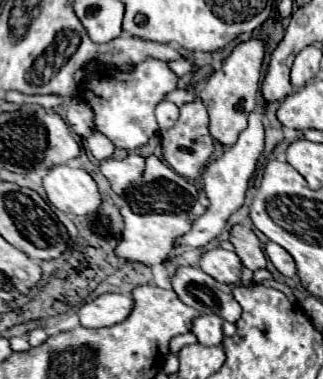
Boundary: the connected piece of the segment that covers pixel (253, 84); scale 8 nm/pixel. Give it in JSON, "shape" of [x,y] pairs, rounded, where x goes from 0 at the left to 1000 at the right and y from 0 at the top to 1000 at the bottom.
{"shape":[[[780,98],[755,113],[737,113],[712,150],[687,166],[687,177],[650,198],[625,240],[588,245],[573,235],[542,235],[514,251],[511,264],[542,272],[560,282],[570,272],[591,269],[613,256],[632,282],[644,288],[650,303],[650,351],[663,367],[675,367],[693,388],[718,383],[749,340],[762,340],[768,303],[793,288],[799,251],[805,251],[805,187],[811,187],[811,161],[817,161],[817,108],[799,98]]]}

